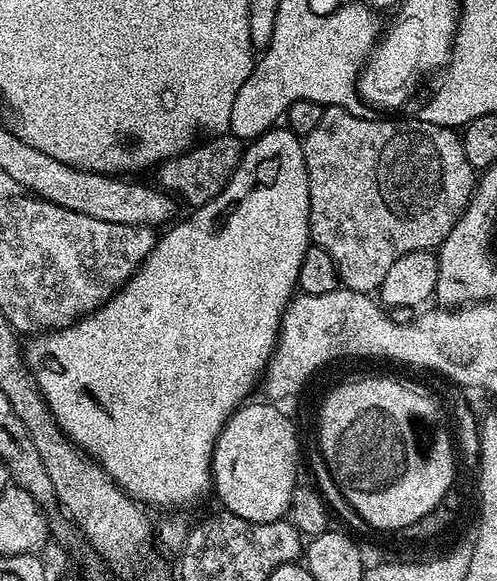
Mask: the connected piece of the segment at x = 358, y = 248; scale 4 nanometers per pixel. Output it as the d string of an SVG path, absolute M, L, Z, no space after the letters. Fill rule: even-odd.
M326 106L314 132L303 135L302 141L310 184L311 241L330 252L347 289L372 294L379 291L386 272L400 257L419 250L435 251L442 245L472 199L478 178L455 129L419 120L387 122L360 116L341 106Z

